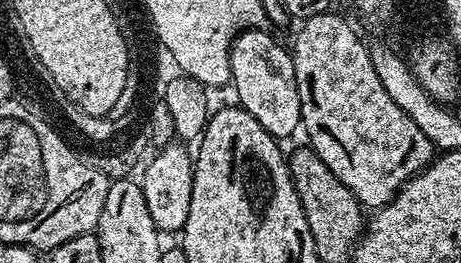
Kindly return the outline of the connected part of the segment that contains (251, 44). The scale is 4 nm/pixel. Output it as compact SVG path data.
M249 28L236 36L231 46L230 83L235 86L238 107L253 114L270 136L284 138L300 131L301 94L297 94L297 74L290 51L271 35L270 31Z

